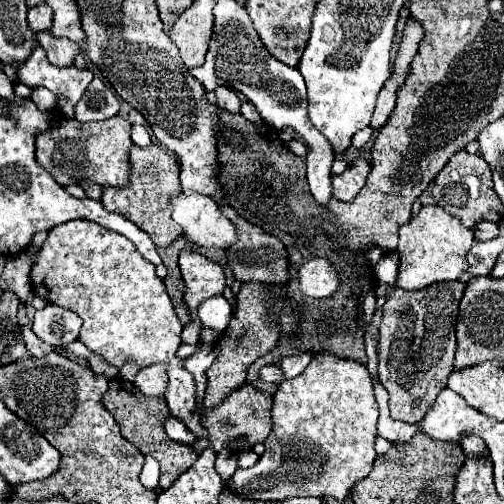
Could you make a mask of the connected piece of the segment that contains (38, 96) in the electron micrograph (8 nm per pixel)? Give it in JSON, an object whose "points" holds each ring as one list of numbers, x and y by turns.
{"points":[[33,87,33,95,31,95,31,101,43,109,43,111,51,111,55,107,55,95,45,89,45,87]]}

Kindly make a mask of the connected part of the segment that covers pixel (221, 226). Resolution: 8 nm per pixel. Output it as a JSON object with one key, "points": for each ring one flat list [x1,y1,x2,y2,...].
{"points":[[199,193,173,195,169,199,171,217,181,225,183,235,201,247,229,249,235,243,237,233,233,223,221,215,217,203]]}

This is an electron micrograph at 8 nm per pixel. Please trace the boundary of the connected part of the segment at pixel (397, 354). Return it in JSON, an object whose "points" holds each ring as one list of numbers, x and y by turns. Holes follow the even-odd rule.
{"points":[[459,281,433,283,419,291,393,289,383,305,379,325,379,381,389,393,389,409,393,419,405,423,419,423,435,403,435,397,445,389,447,377,453,371,455,357,455,321,459,301,463,297],[419,401,419,407,415,407]]}

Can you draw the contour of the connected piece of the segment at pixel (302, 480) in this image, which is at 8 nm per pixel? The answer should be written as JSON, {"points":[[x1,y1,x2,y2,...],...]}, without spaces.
{"points":[[317,353,301,375,279,383,271,407,273,429,263,443,265,451,253,467,237,469,229,479,229,485,235,493,261,501,283,501,289,497,335,497,343,501,353,485,367,477,377,457,373,449,377,439,377,417,379,409,367,367,359,361,339,359,331,353]]}

